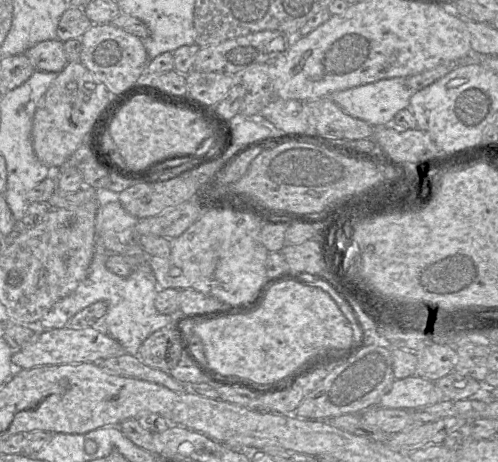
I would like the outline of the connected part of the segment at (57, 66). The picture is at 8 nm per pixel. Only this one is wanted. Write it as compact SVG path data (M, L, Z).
M59 39L41 41L26 50L24 54L35 70L59 73L68 63L64 42Z

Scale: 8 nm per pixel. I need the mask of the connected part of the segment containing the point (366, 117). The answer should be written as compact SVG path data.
M396 77L335 92L325 97L332 99L351 117L363 120L373 127L385 127L391 124L400 110L409 108L411 96L411 91L405 86L405 78Z

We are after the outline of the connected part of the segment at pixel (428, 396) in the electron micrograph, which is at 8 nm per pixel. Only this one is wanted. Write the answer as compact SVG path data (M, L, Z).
M413 375L395 379L376 406L409 409L436 404L442 400L442 392L433 381Z

